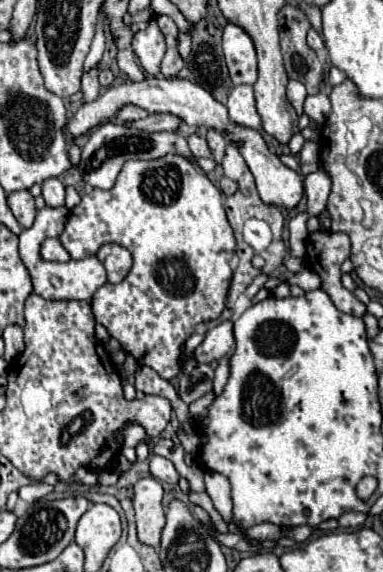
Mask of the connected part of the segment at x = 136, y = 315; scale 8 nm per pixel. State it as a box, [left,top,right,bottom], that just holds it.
[58,153,236,381]

